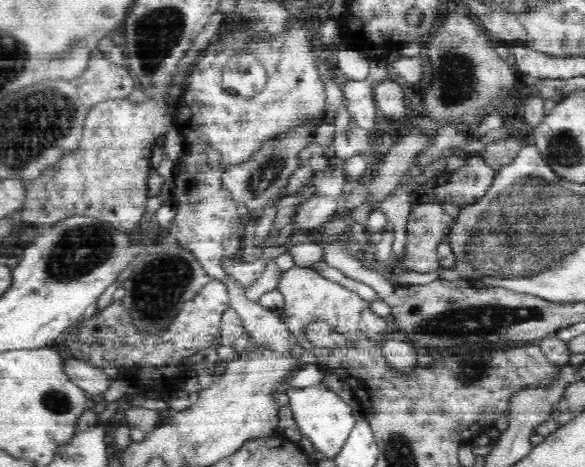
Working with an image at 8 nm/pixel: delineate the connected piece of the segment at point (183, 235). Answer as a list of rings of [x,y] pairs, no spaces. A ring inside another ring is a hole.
[[[302,17],[290,24],[286,34],[278,33],[278,38],[250,42],[248,50],[260,58],[270,74],[264,92],[250,100],[240,98],[238,94],[228,94],[228,89],[222,86],[222,66],[236,50],[244,50],[242,42],[234,42],[234,34],[212,41],[197,58],[192,76],[189,76],[190,86],[186,88],[186,94],[190,96],[184,96],[182,106],[188,108],[190,116],[176,115],[174,118],[175,128],[184,140],[184,160],[176,168],[176,192],[172,191],[169,202],[174,206],[176,215],[167,229],[180,246],[198,259],[202,269],[228,287],[230,306],[239,314],[251,338],[262,343],[262,346],[269,346],[270,350],[277,350],[278,354],[292,350],[288,326],[276,311],[248,300],[244,296],[244,287],[234,284],[234,280],[230,280],[220,266],[220,258],[232,260],[236,252],[242,252],[240,241],[247,220],[238,217],[238,206],[227,190],[222,188],[221,176],[229,166],[248,162],[264,142],[278,138],[282,132],[302,124],[323,122],[326,117],[326,91],[320,77],[319,58],[323,62],[327,62],[327,58],[312,43],[318,35],[314,22]],[[317,53],[321,53],[321,56],[317,56]],[[210,146],[220,154],[218,166],[212,166],[207,161],[206,152]]]

